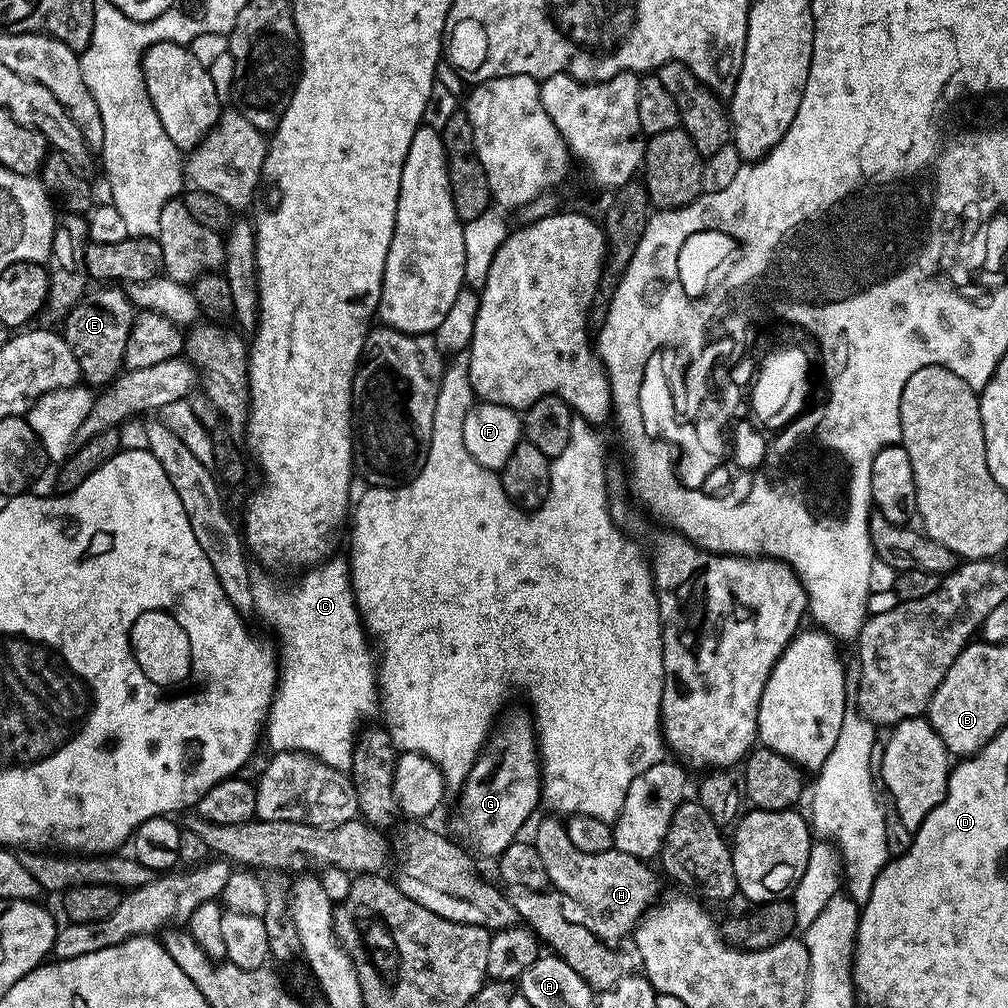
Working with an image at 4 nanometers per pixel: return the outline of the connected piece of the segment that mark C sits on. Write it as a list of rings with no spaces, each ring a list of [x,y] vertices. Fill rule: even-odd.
[[[337,558],[315,566],[297,584],[279,584],[272,576],[256,572],[252,577],[254,612],[276,628],[279,648],[278,687],[268,712],[266,740],[273,753],[303,752],[339,770],[352,767],[352,747],[367,716],[377,715],[381,695],[378,691],[378,660],[370,637],[356,609],[350,568]]]

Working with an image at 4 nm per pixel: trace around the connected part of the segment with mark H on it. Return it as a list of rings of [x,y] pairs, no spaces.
[[[548,814],[537,826],[536,833],[530,836],[530,843],[538,850],[538,858],[542,858],[542,866],[546,868],[548,883],[561,897],[569,896],[574,903],[581,904],[588,911],[587,919],[597,938],[605,942],[619,941],[616,939],[627,932],[629,935],[644,913],[657,903],[656,876],[645,861],[630,854],[615,850],[602,854],[582,854],[582,850],[577,850],[570,843],[570,834],[566,834],[564,826],[563,819]]]

